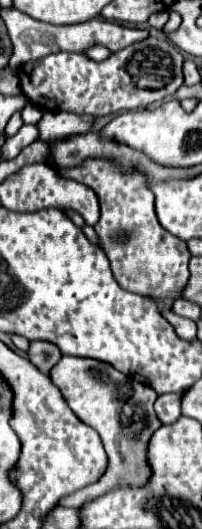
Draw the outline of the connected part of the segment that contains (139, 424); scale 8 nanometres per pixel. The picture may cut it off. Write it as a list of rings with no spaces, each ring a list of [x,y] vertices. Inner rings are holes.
[[[62,356],[50,374],[54,386],[60,388],[68,406],[84,424],[92,426],[106,448],[108,470],[98,484],[90,486],[92,498],[100,498],[116,488],[144,488],[150,482],[152,468],[148,466],[148,442],[162,426],[154,412],[156,392],[142,382],[132,380],[114,366],[80,356]]]

